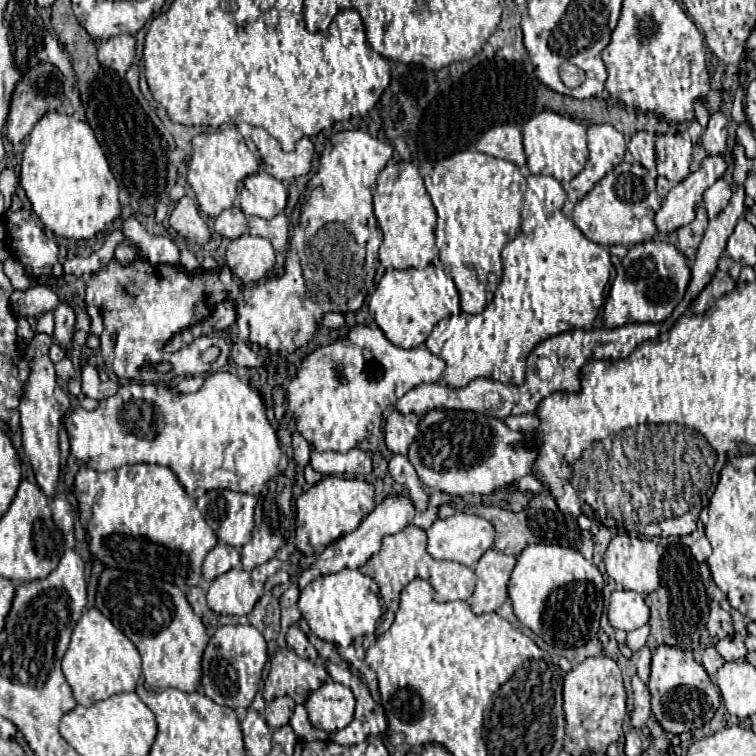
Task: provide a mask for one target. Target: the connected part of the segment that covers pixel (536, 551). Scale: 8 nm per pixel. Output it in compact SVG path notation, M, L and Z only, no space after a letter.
M533 544L528 545L512 571L508 583L508 595L514 605L514 615L520 619L522 625L532 629L538 637L554 647L582 647L598 633L600 615L602 615L602 587L604 579L598 567L586 561L578 551L560 547L558 544Z

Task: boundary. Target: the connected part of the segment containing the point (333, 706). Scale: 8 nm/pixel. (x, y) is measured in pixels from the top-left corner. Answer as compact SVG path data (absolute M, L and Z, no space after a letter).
M328 679L320 689L310 693L304 707L308 711L312 727L332 733L344 729L352 721L354 695L342 683L334 683L332 679Z

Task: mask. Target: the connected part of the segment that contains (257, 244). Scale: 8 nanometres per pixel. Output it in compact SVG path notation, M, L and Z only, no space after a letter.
M242 233L226 247L226 265L242 279L242 283L258 281L274 267L272 243L264 237Z

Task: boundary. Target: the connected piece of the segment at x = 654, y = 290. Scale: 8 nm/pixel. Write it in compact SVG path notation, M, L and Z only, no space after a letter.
M652 239L632 245L622 259L624 273L618 273L610 295L604 303L606 327L620 327L626 323L660 323L666 321L674 307L682 301L692 279L686 257L668 241Z

